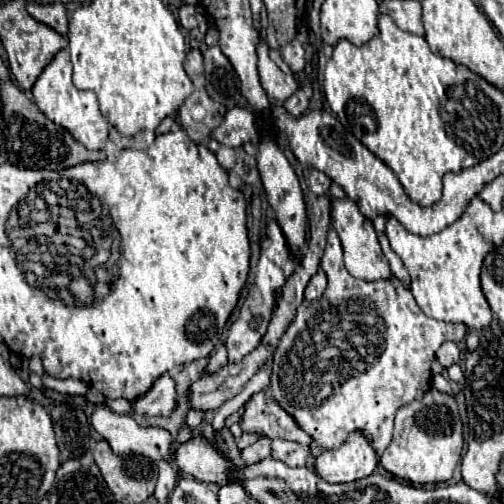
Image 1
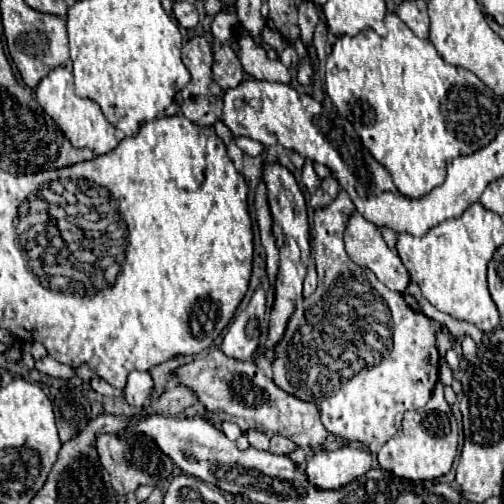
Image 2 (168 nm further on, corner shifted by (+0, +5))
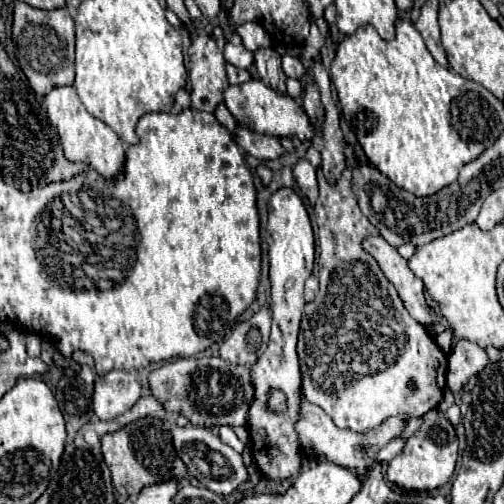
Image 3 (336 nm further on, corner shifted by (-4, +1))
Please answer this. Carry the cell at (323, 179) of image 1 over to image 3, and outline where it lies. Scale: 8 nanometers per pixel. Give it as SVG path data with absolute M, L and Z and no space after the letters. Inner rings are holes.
M299 159L297 165L293 167L293 175L295 175L295 181L297 181L301 193L311 203L315 203L319 197L319 187L317 187L317 175L315 175L315 169L311 167L311 163L307 159Z

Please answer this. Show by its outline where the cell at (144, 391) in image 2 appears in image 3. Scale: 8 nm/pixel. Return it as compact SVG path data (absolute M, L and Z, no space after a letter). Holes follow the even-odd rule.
M113 371L95 381L93 411L99 419L115 419L129 411L141 397L141 381L135 373Z

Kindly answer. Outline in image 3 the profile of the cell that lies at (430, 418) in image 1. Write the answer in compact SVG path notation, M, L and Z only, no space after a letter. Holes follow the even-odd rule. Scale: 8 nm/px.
M433 409L423 415L421 429L407 439L403 451L389 461L387 467L387 479L403 489L415 489L415 491L429 491L443 487L453 471L457 461L457 435L451 425L451 421L445 417L443 411Z

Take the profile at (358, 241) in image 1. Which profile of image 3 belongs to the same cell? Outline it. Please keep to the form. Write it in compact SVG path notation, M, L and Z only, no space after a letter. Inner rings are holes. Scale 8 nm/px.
M381 235L365 237L363 249L375 257L383 275L395 285L395 289L397 289L405 309L411 313L411 317L415 317L421 325L431 327L433 315L431 315L429 305L425 303L423 281L413 275L413 271L407 267L407 261L397 253L397 249L391 247Z

